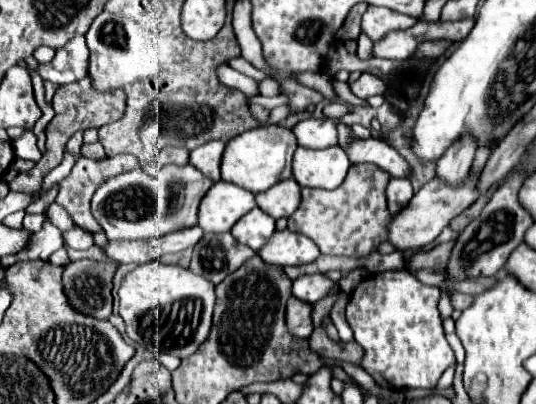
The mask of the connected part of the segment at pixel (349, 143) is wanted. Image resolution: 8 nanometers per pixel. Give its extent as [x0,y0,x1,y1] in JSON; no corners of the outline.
[337,122,411,178]

